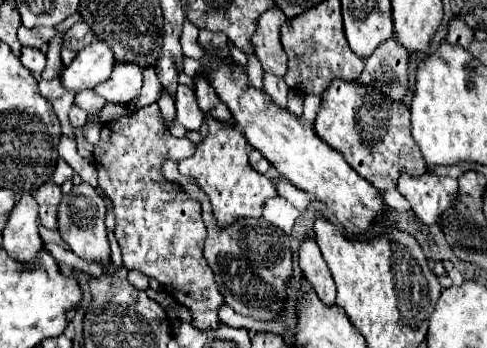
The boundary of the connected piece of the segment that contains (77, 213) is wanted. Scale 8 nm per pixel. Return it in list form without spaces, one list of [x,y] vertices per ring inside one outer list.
[[[81,183],[81,185],[73,187],[73,191],[69,195],[65,195],[59,205],[59,233],[61,233],[63,241],[71,247],[71,251],[77,257],[85,259],[87,263],[97,263],[103,269],[111,259],[107,229],[105,229],[105,213],[107,213],[107,209],[103,205],[103,199],[89,183]]]

